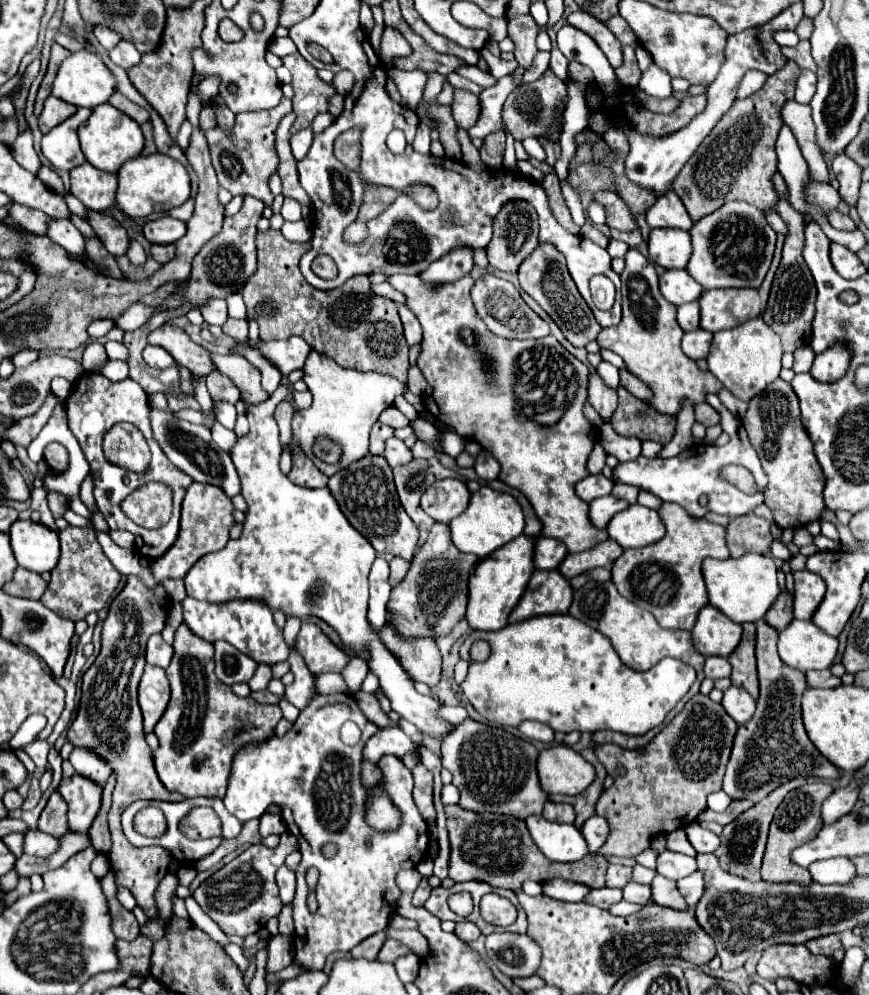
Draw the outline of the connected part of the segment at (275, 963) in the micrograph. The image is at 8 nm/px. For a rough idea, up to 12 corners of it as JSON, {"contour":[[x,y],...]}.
{"contour":[[274,935],[268,943],[266,973],[292,963],[292,939]]}

